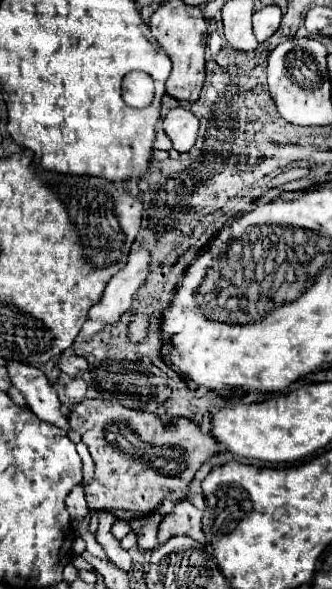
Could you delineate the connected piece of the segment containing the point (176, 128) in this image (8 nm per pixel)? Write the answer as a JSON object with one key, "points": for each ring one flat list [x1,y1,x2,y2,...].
{"points":[[175,107,163,119,163,129,173,143,173,149,179,153,187,153,195,145,199,121,189,109]]}

